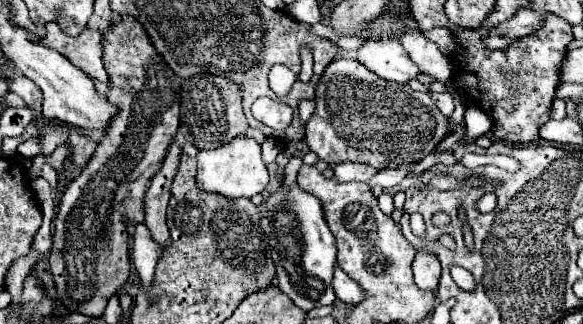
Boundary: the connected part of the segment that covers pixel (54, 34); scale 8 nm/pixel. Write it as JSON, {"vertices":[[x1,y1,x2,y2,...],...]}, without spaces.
{"vertices":[[46,23,46,37,40,39,40,43,62,53,78,69,108,85,108,73,102,63,102,39,104,33,92,31,90,27,84,27,78,37,70,37,62,33,56,23]]}

